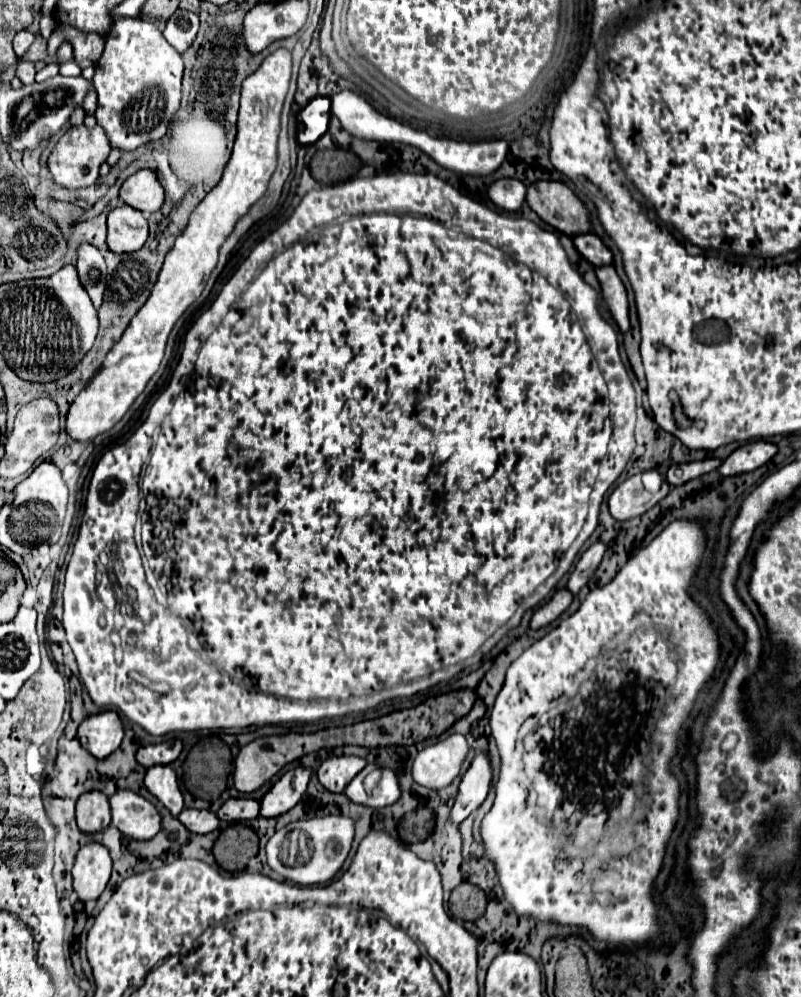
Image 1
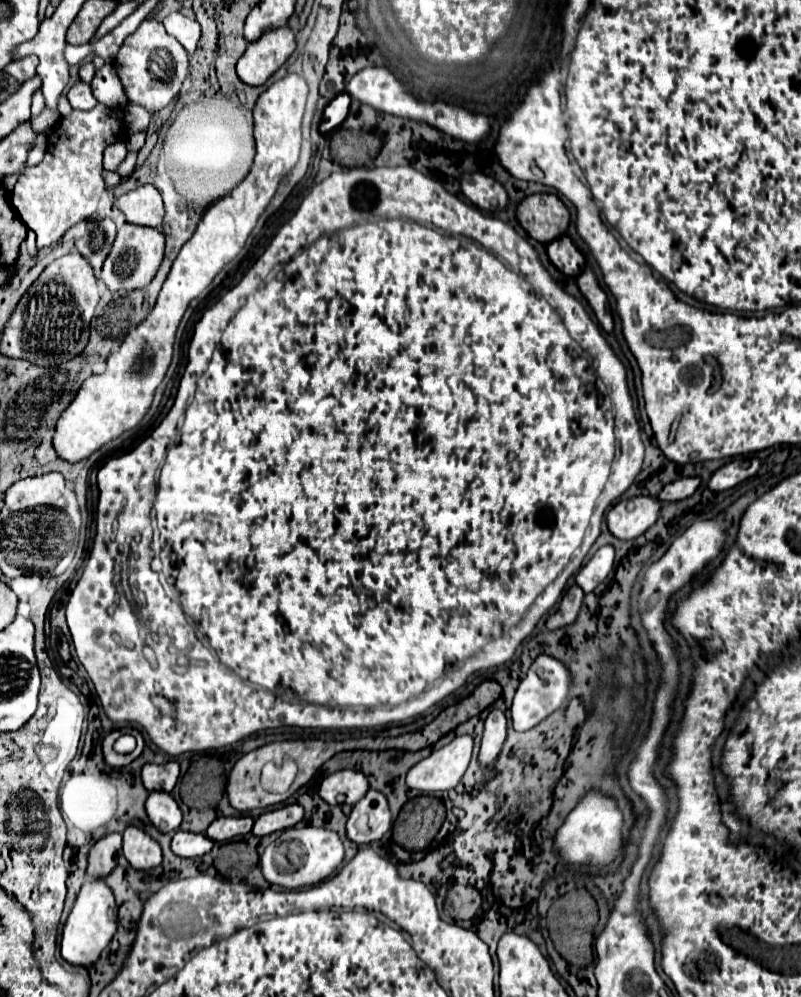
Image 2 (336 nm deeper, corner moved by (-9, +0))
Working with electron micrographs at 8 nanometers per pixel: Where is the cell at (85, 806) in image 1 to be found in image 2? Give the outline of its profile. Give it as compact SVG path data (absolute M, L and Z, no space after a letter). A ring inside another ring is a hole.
M112 832L102 836L88 854L88 874L92 878L104 878L116 866L116 856L122 846L122 834Z

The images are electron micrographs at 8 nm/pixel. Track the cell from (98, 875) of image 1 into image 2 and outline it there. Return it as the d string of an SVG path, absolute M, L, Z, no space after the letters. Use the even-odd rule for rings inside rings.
M88 878L78 892L70 916L62 930L60 952L64 960L68 960L74 966L84 966L84 968L92 966L98 960L100 952L106 948L106 944L112 940L116 932L116 918L118 918L118 910L110 886L104 882L104 878Z

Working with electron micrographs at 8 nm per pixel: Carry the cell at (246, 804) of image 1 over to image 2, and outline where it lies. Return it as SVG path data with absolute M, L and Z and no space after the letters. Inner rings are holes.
M220 816L208 826L206 834L212 840L232 840L236 836L248 834L252 830L252 824L252 816Z

